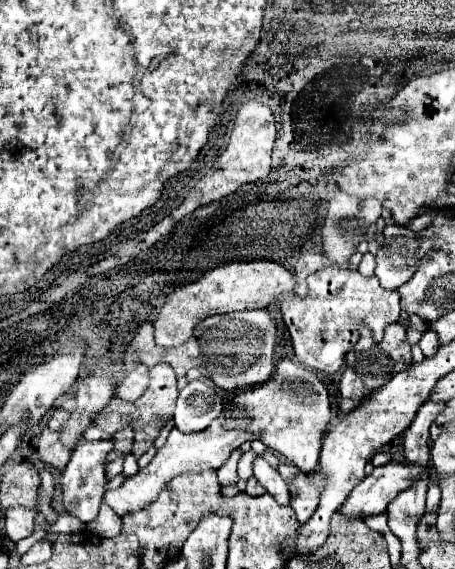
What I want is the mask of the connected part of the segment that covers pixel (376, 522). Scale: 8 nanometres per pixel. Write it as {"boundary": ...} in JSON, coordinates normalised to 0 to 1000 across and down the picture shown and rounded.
{"boundary":[[[831,903],[831,907],[818,907],[818,910],[800,910],[804,924],[844,938],[853,931],[853,917],[848,917],[848,903]]]}

